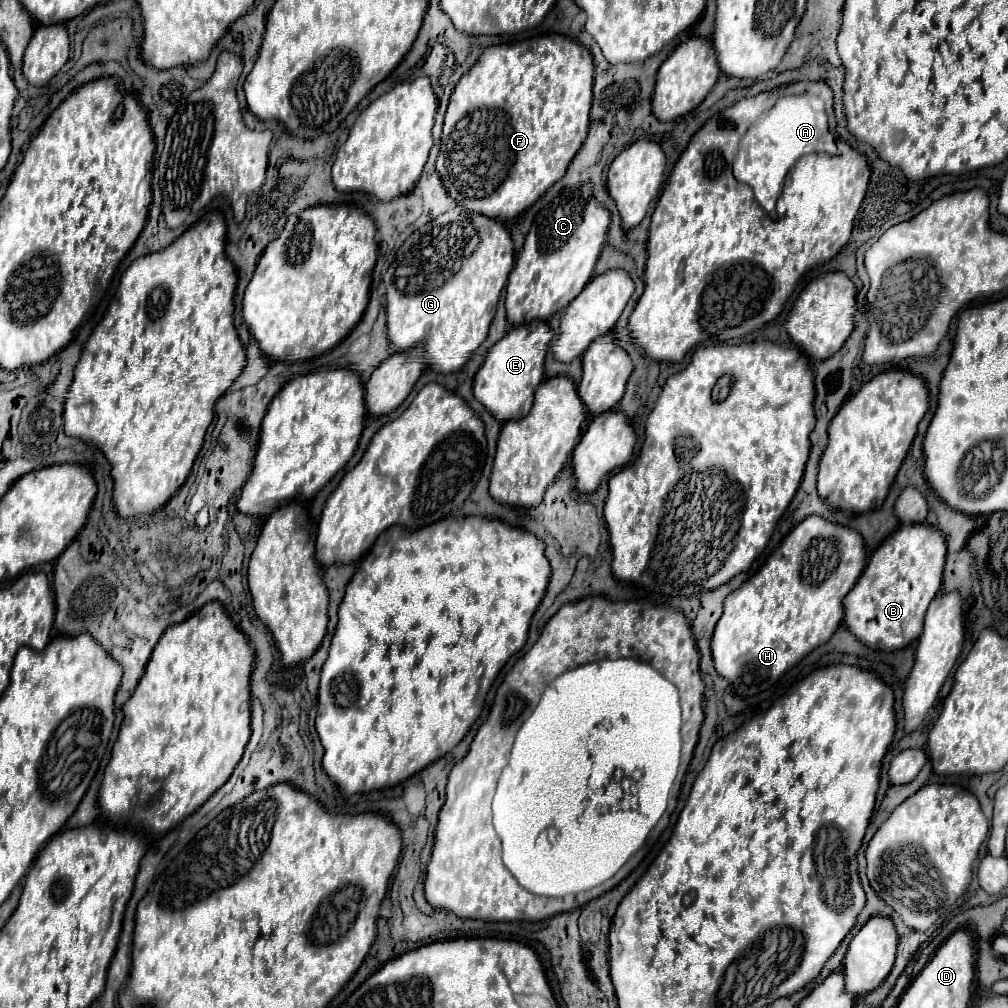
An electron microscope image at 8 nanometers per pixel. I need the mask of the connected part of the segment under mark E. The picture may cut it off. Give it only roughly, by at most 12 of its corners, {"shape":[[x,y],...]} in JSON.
{"shape":[[512,327],[488,351],[474,397],[498,419],[524,417],[554,333]]}

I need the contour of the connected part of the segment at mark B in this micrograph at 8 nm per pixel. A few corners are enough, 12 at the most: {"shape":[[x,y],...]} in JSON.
{"shape":[[900,525],[844,597],[870,649],[916,641],[946,537]]}

